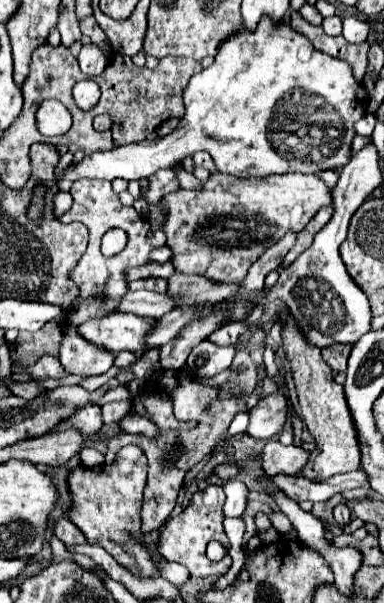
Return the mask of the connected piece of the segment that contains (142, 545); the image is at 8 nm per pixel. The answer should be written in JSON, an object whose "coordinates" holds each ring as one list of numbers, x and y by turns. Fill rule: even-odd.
{"coordinates":[[135,445,123,447,113,465,103,465,103,467,79,465,69,475,69,489,73,493,73,509,69,511,69,519,85,533,91,545,101,545,103,549,107,549,107,553,111,553,115,561,125,569,129,569,135,577,161,577,155,563,155,557,161,557,161,553,157,551,159,529,151,533,141,531,141,505,143,505,145,485,147,485,147,457]]}

